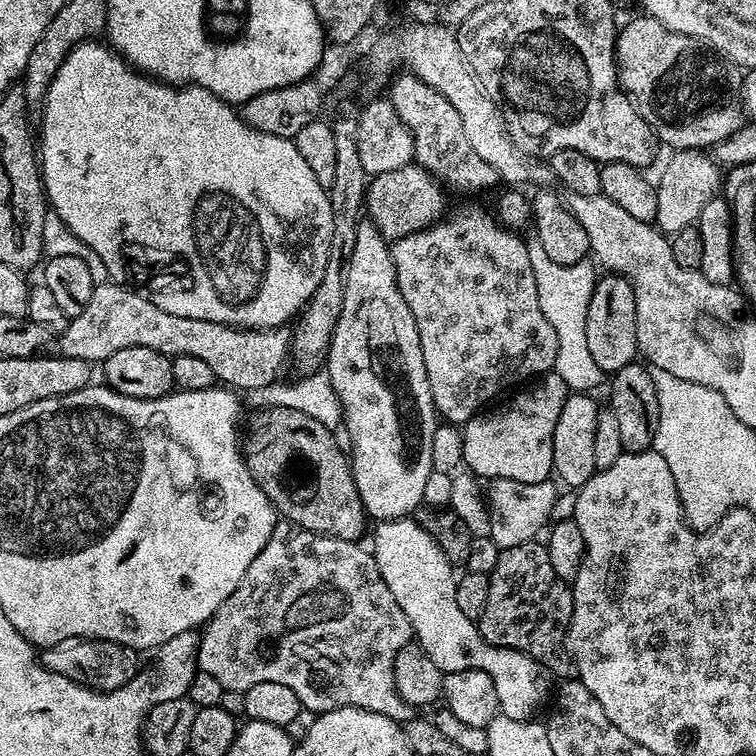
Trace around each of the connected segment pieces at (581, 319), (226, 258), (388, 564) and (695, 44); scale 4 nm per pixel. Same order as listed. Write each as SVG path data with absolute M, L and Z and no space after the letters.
M535 234L529 235L526 243L530 266L534 266L534 282L538 282L538 302L542 305L542 314L546 314L550 326L554 326L554 334L558 334L558 358L554 370L572 392L595 393L595 388L603 380L605 383L606 374L598 362L594 362L590 350L586 350L586 310L590 310L590 298L594 294L598 272L588 262L550 262L546 250L542 250L542 242L538 242Z
M100 42L78 44L70 50L70 54L66 54L42 101L44 117L40 120L40 132L38 128L38 163L51 211L57 212L64 225L90 251L98 254L102 262L106 262L106 270L113 281L128 282L131 276L148 276L159 268L168 268L179 260L185 260L192 275L192 285L185 292L168 292L162 297L166 314L230 324L238 328L279 328L287 325L287 320L291 321L308 303L314 290L318 290L318 282L322 282L322 274L326 274L330 238L334 234L334 214L330 210L328 190L321 186L318 178L314 178L310 166L302 154L298 154L292 140L254 130L233 105L227 104L210 90L165 84L133 68L125 57L107 43L96 43Z
M413 517L402 519L382 520L374 527L374 542L370 544L370 550L375 558L379 573L382 574L386 586L402 612L406 614L410 622L415 641L426 650L430 660L443 674L457 673L463 670L482 670L489 674L494 681L494 690L497 691L499 713L515 721L533 719L538 708L547 701L548 679L547 669L536 659L525 652L514 650L510 647L498 647L482 638L479 625L459 609L457 598L457 575L454 574L453 563L442 552L434 535L418 525Z
M640 14L640 17L621 25L616 37L616 59L621 89L628 93L644 121L654 129L661 145L669 144L672 150L708 150L744 127L746 113L743 107L730 106L729 100L730 90L736 92L740 89L741 71L700 40L667 30L652 16Z

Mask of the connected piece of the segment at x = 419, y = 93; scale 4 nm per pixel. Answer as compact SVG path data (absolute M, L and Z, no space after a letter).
M411 74L400 75L391 81L390 99L394 110L398 110L398 118L406 122L406 130L410 130L414 138L415 163L422 165L441 184L449 189L457 188L460 192L480 192L498 184L494 166L490 166L490 162L486 162L475 152L474 146L470 146L458 110L454 110L454 106L450 106L450 102L446 102L434 86L426 86L426 82Z

